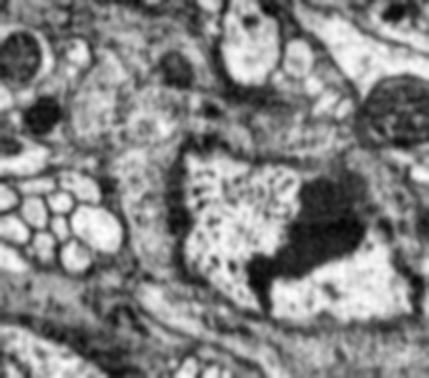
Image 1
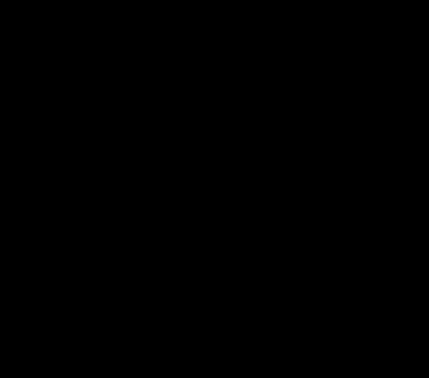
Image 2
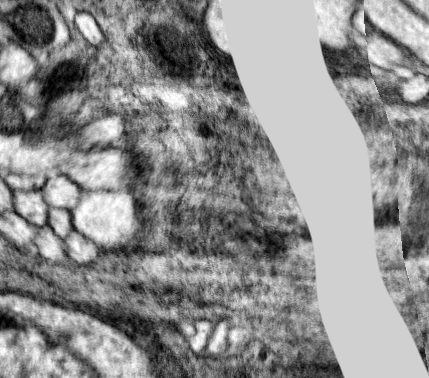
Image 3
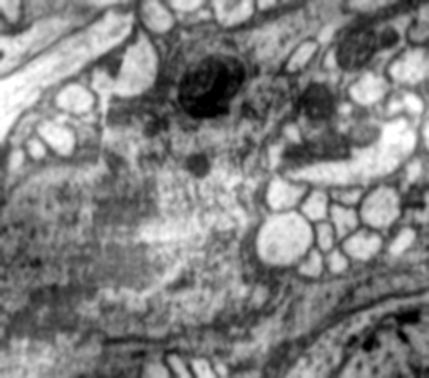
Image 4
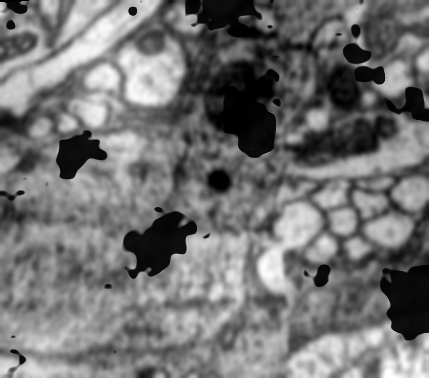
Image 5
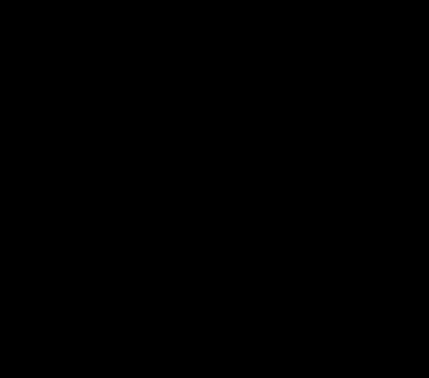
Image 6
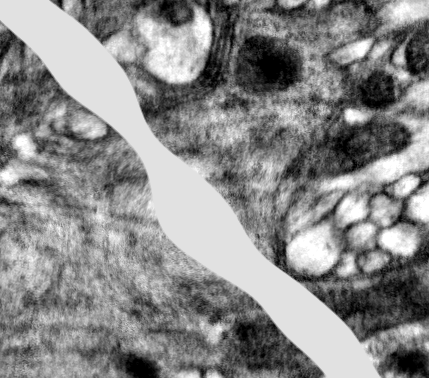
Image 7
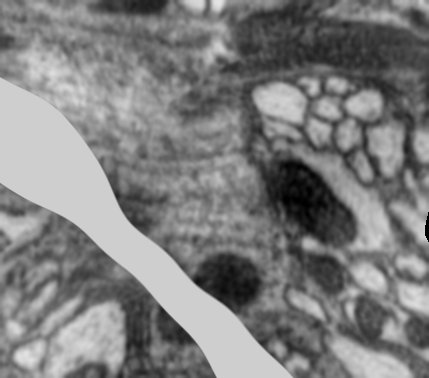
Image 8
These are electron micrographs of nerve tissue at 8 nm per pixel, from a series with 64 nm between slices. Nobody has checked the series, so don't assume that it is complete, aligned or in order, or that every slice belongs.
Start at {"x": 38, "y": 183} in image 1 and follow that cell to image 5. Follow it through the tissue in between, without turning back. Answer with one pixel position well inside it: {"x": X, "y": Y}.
{"x": 381, "y": 185}

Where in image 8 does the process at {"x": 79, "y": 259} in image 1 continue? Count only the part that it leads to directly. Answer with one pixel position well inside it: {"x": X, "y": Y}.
{"x": 311, "y": 83}

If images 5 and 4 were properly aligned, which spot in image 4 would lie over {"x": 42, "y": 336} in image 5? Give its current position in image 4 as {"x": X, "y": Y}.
{"x": 23, "y": 361}

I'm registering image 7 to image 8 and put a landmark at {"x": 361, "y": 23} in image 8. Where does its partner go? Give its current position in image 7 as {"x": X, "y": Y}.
{"x": 397, "y": 325}

